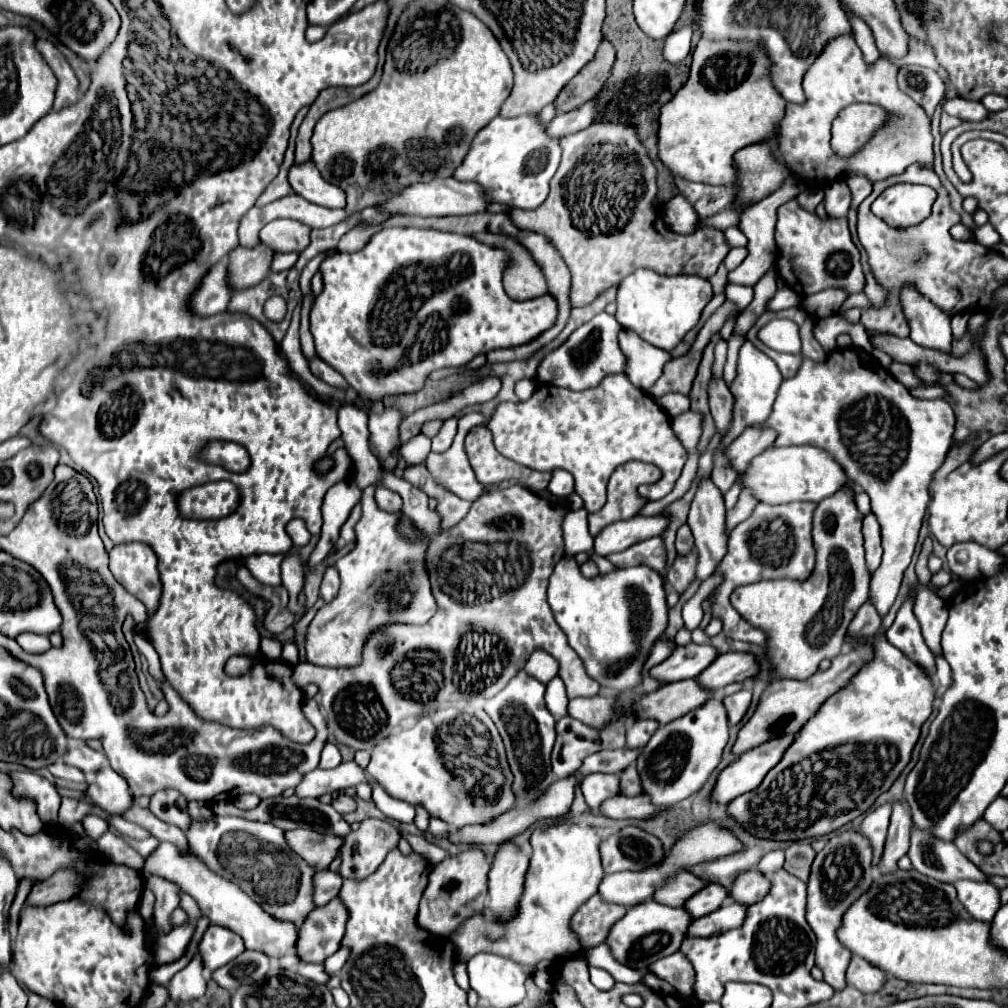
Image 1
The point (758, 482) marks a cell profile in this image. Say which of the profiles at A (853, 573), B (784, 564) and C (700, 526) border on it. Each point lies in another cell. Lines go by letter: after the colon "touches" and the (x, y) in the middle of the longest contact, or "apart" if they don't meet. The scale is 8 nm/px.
A: touches (833, 493)
B: touches (787, 502)
C: apart

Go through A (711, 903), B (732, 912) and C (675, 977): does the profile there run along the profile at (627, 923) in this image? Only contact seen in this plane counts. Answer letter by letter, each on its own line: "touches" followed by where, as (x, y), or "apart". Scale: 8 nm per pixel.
A: touches (687, 912)
B: touches (688, 928)
C: touches (662, 958)

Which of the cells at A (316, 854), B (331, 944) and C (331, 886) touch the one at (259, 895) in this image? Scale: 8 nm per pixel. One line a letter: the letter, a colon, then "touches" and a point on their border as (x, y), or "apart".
A: touches (296, 852)
B: touches (306, 917)
C: touches (312, 889)

